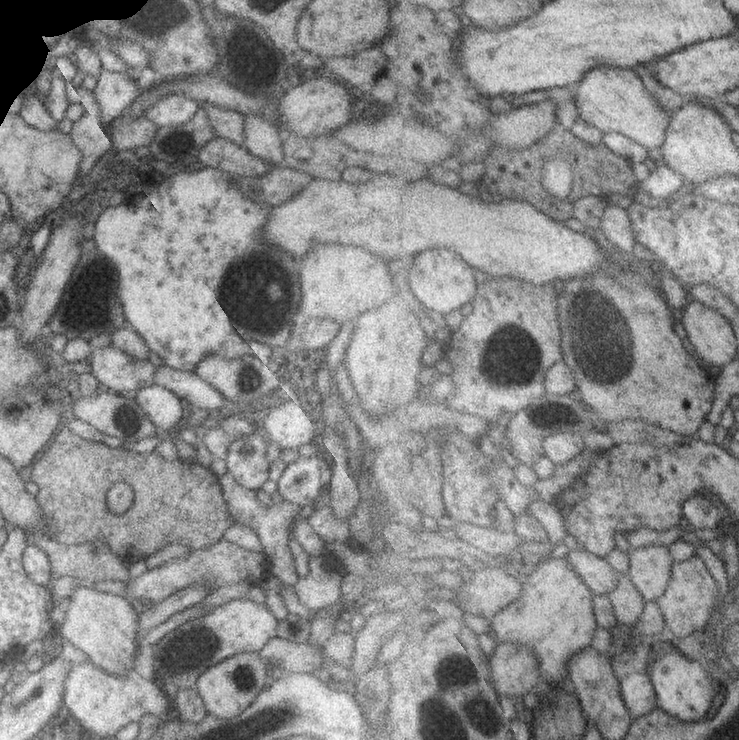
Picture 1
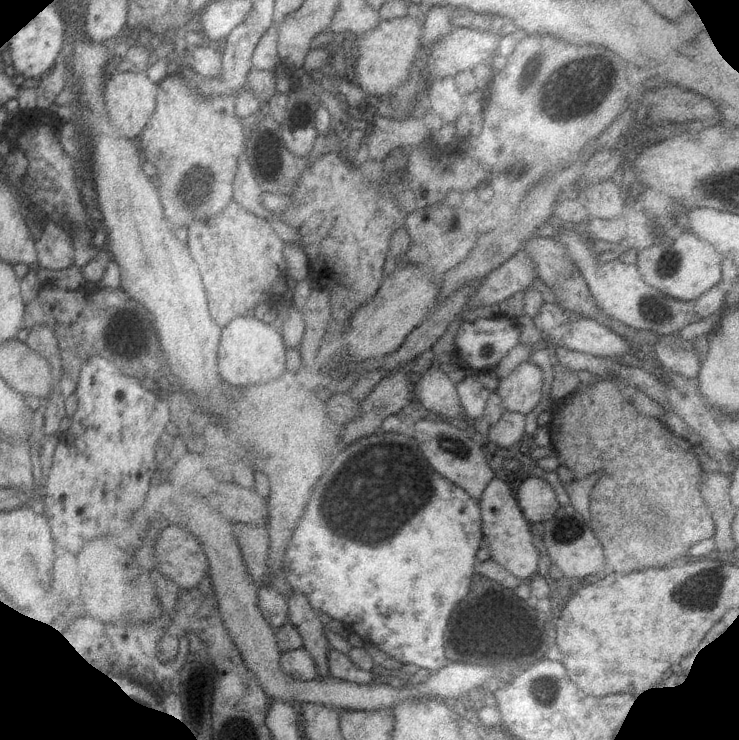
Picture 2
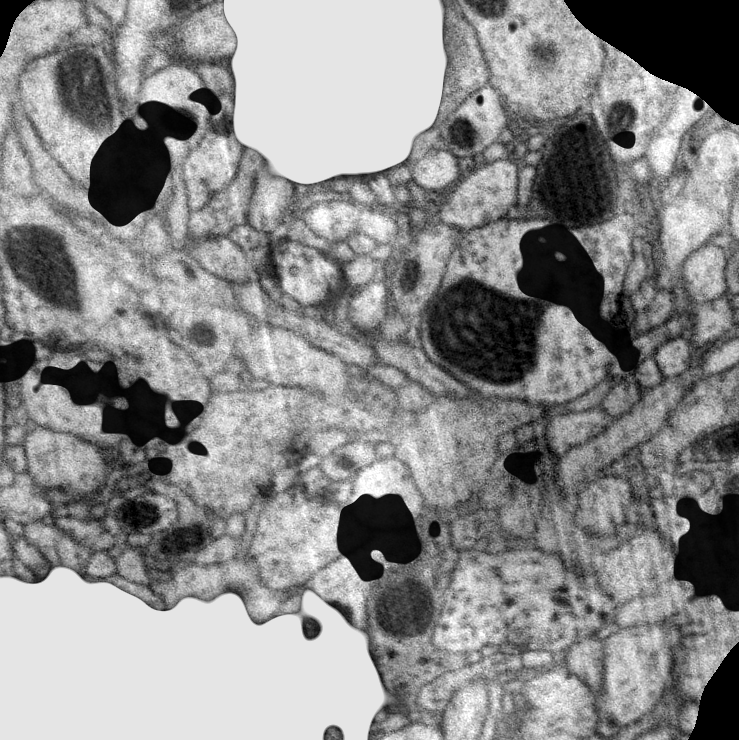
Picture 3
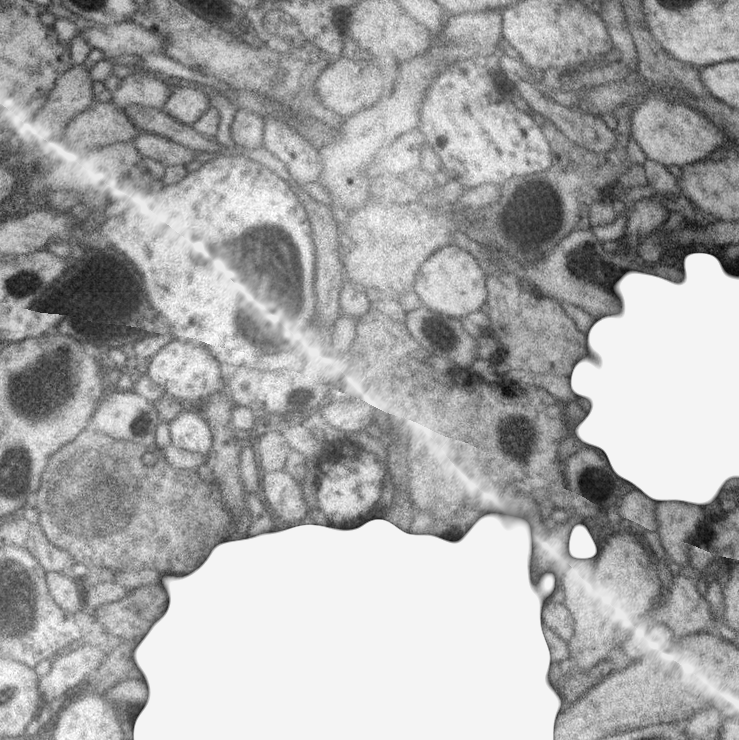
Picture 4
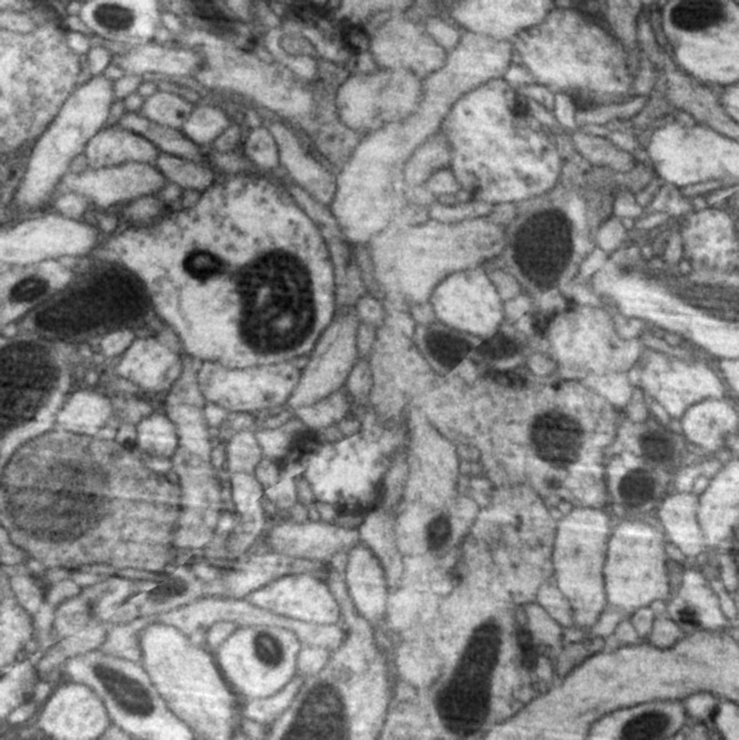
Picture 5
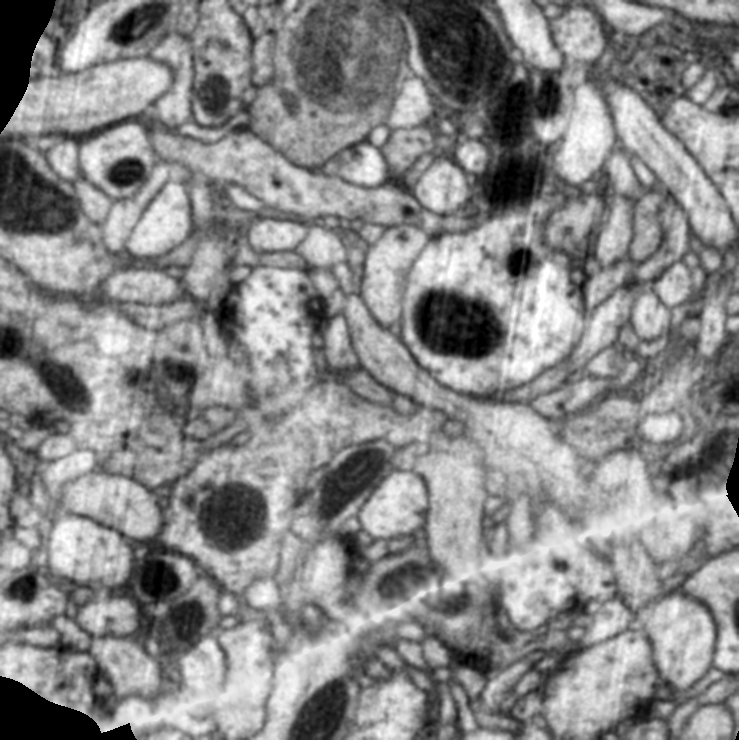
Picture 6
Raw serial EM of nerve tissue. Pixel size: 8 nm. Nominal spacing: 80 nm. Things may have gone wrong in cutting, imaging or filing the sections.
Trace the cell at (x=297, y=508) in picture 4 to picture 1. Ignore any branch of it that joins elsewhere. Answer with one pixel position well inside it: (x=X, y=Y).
(x=247, y=457)

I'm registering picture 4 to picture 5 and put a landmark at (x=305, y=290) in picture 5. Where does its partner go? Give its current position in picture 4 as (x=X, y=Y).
(x=294, y=271)

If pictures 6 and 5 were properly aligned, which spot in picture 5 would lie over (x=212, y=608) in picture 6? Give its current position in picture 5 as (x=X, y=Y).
(x=652, y=428)

